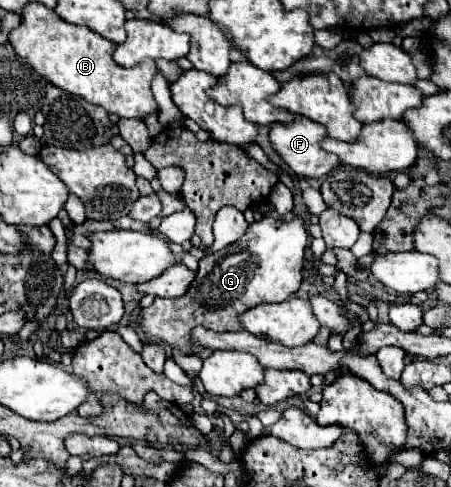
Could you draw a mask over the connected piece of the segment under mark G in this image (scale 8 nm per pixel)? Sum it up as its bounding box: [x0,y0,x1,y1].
[137,216,307,354]

